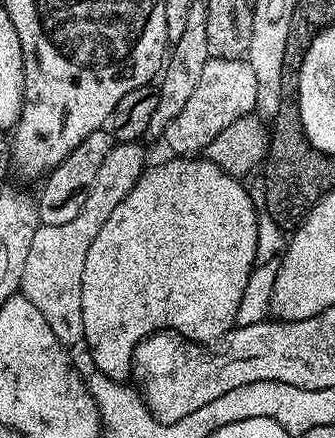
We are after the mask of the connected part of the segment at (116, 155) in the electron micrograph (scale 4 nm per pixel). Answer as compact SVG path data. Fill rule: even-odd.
M140 142L113 143L110 154L106 154L106 162L102 162L102 170L98 170L98 182L94 182L94 190L90 190L90 198L86 198L86 206L82 206L81 212L63 226L41 224L38 234L34 234L34 242L30 242L30 255L26 257L20 292L38 306L61 346L79 345L83 341L82 270L86 267L86 250L90 250L94 238L98 238L98 230L106 226L106 218L110 218L118 202L134 190L144 172L146 161L142 145Z

